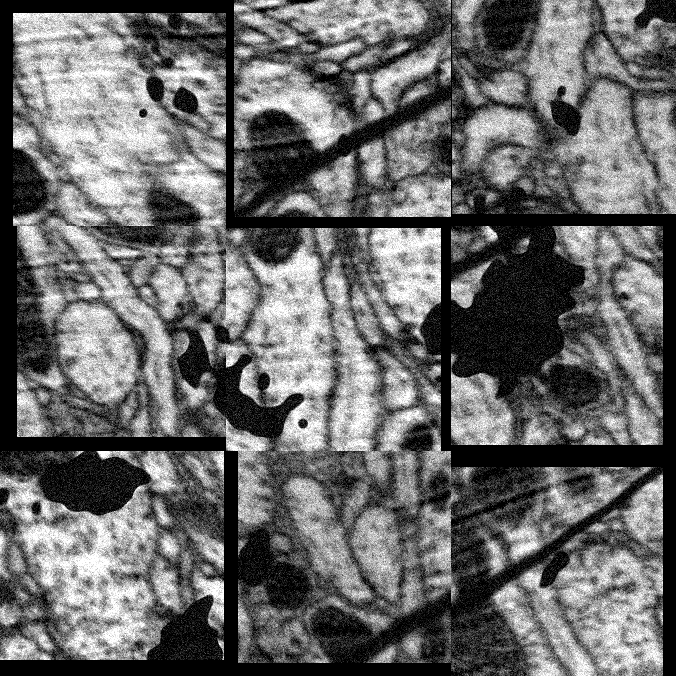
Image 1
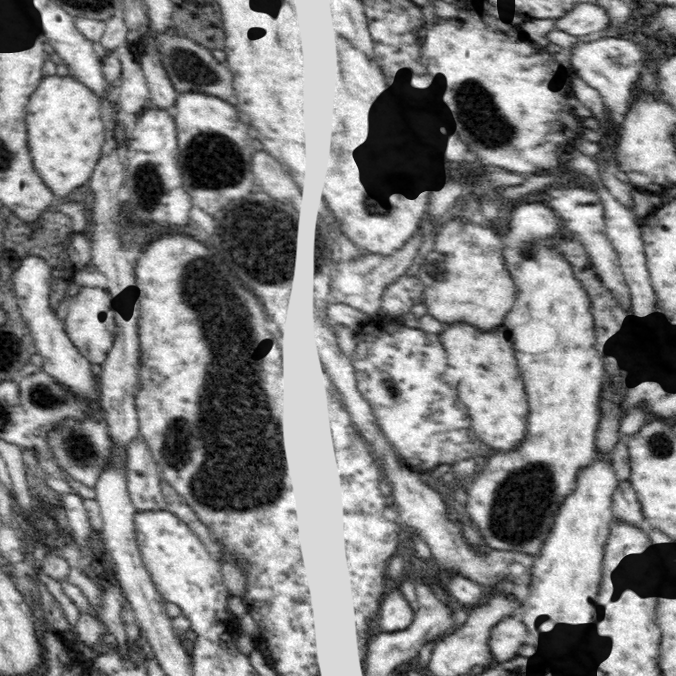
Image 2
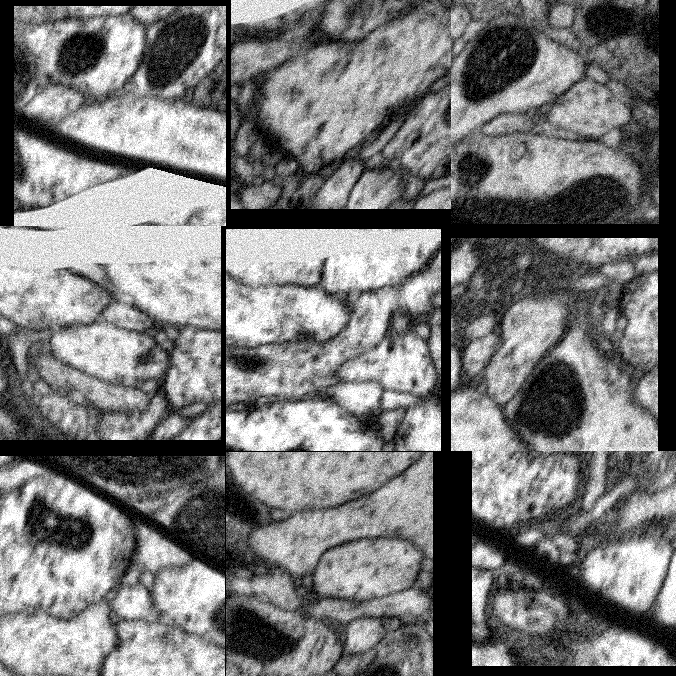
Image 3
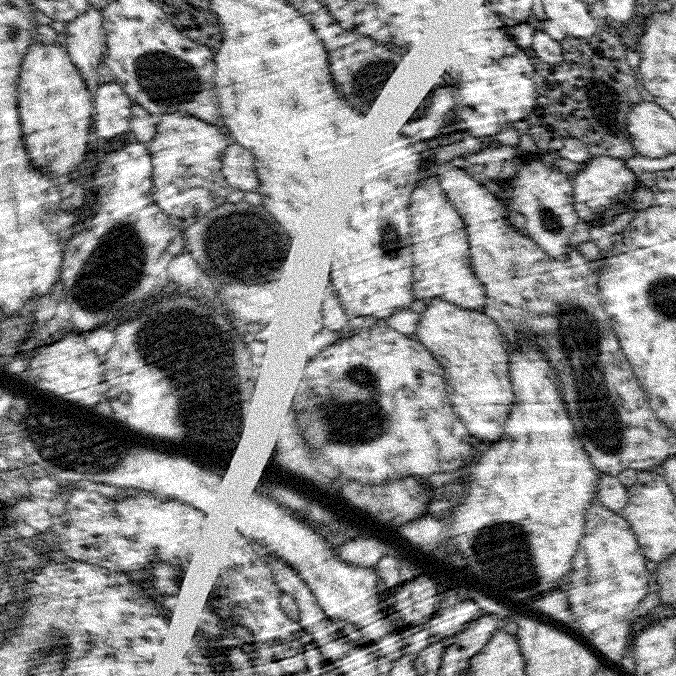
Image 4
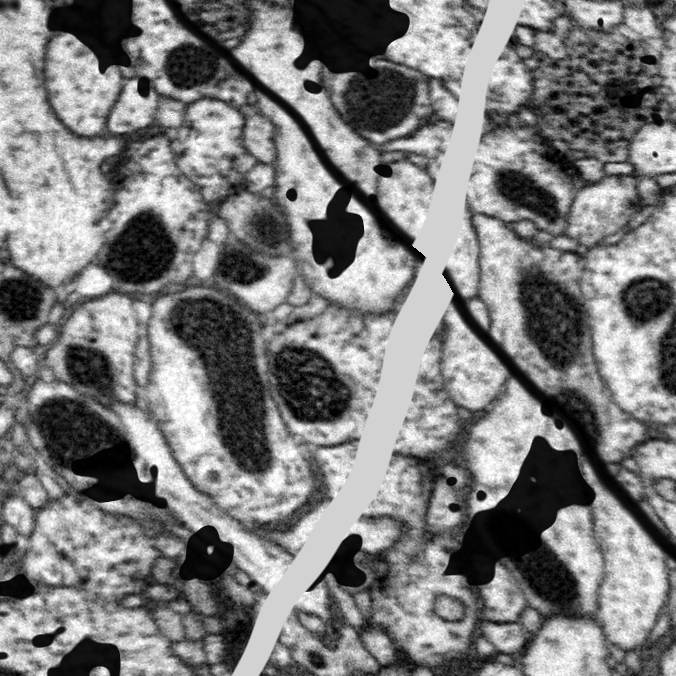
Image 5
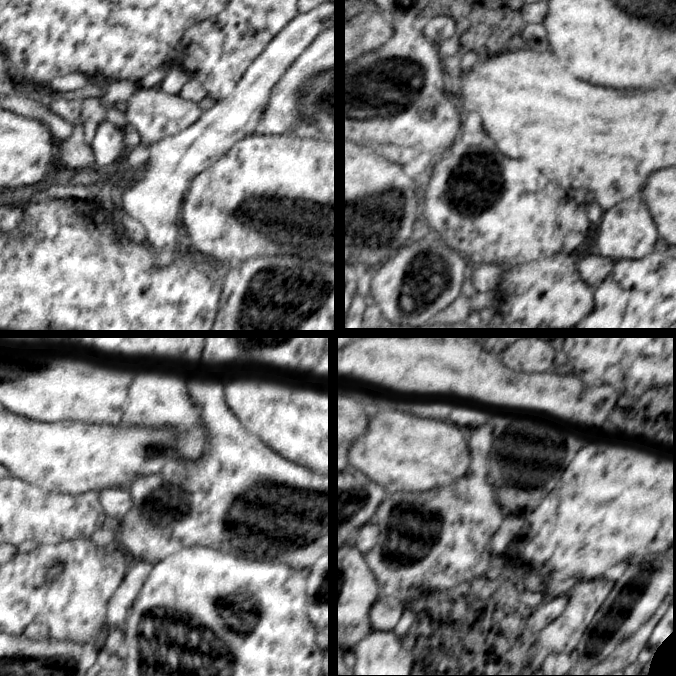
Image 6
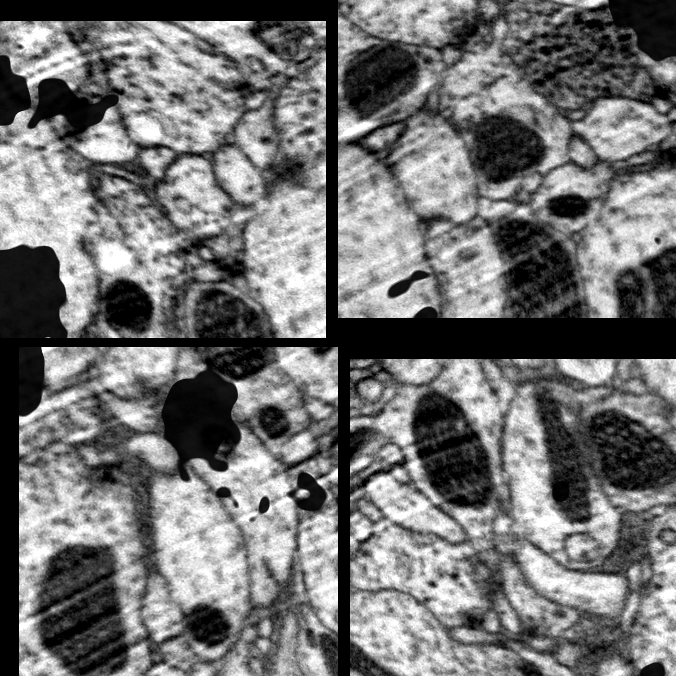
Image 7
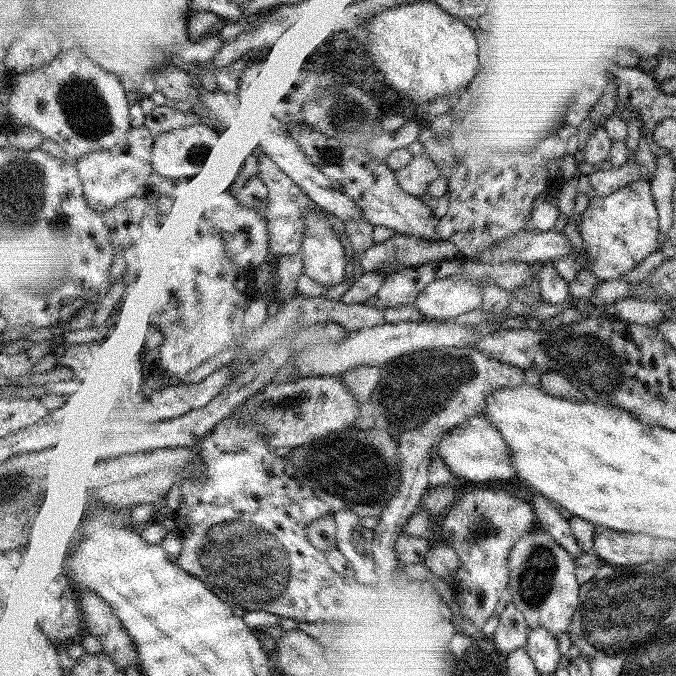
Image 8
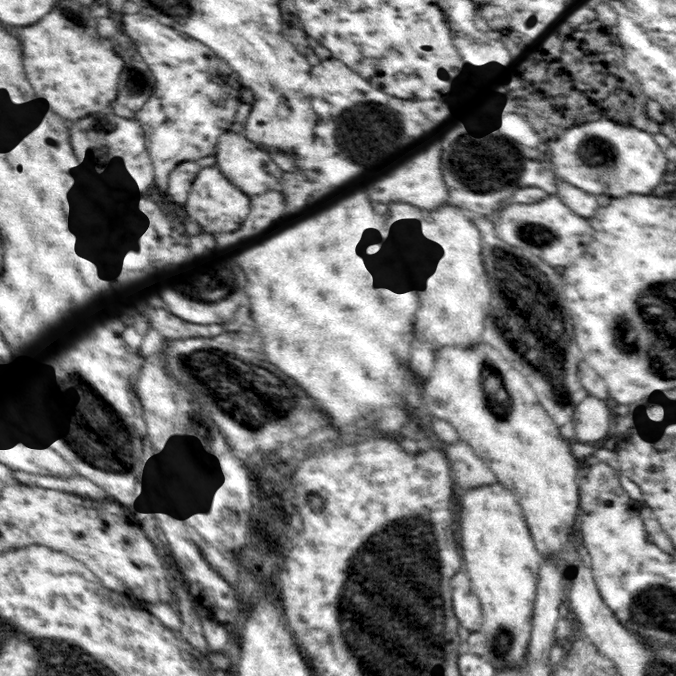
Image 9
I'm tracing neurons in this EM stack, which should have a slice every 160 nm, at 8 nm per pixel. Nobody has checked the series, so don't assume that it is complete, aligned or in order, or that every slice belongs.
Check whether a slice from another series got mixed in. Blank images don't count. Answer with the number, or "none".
8

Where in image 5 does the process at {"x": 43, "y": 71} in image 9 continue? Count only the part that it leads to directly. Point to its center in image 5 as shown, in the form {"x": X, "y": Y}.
{"x": 83, "y": 79}

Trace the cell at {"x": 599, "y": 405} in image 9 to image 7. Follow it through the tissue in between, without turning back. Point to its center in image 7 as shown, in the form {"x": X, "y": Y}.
{"x": 300, "y": 448}

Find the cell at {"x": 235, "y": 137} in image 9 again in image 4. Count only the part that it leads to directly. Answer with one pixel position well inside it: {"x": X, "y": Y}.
{"x": 238, "y": 165}

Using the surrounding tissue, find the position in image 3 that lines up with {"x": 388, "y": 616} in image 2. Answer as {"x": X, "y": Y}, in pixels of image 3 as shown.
{"x": 488, "y": 270}

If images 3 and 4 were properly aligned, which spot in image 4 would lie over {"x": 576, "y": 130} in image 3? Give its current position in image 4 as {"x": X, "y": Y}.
{"x": 96, "y": 371}

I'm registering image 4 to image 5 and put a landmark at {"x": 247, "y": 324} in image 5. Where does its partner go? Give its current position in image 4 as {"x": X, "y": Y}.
{"x": 217, "y": 348}

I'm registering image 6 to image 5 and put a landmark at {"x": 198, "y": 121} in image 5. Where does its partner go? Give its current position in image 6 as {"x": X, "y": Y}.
{"x": 579, "y": 296}

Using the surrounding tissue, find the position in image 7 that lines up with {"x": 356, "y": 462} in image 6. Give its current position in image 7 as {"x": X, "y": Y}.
{"x": 479, "y": 231}

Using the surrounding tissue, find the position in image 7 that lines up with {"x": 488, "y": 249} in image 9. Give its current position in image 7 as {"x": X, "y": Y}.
{"x": 504, "y": 237}

